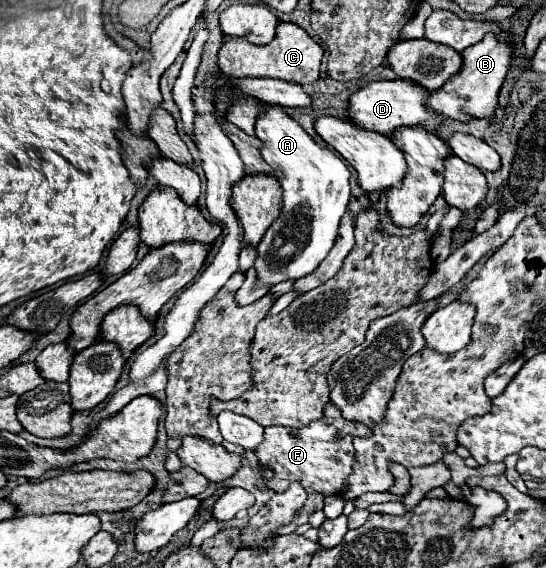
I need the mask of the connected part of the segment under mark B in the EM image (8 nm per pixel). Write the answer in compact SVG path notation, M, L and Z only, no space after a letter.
M501 26L499 34L487 32L481 42L463 50L461 74L453 76L441 90L433 92L431 100L427 102L429 110L439 112L445 118L455 118L461 122L467 122L471 118L491 118L497 108L499 88L511 68L513 50L515 50L515 42L513 42L513 32L509 30L509 26L507 28Z

